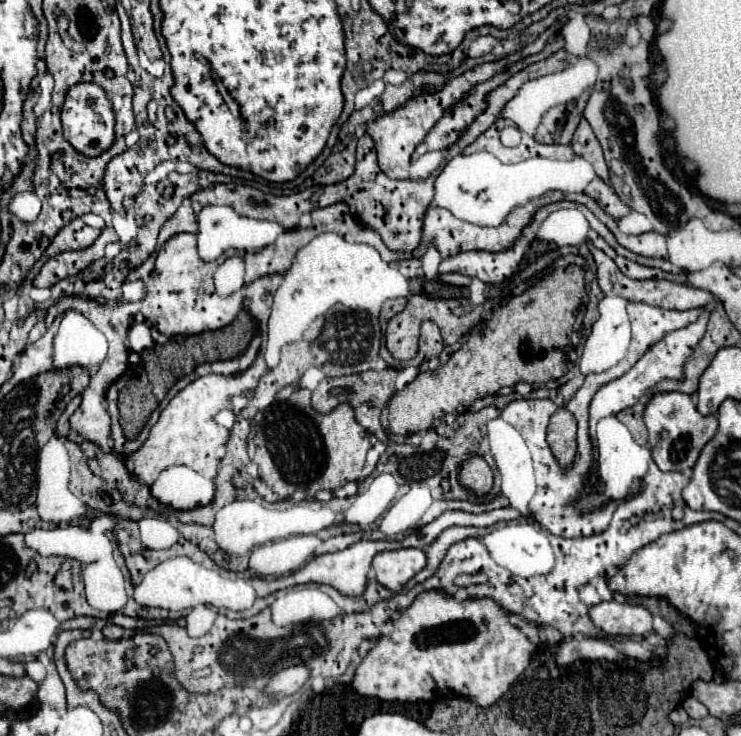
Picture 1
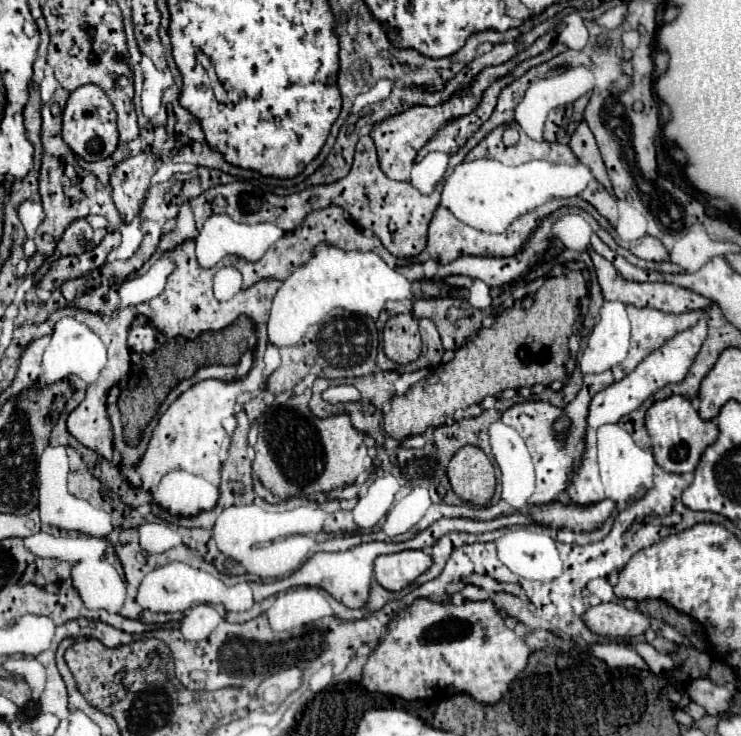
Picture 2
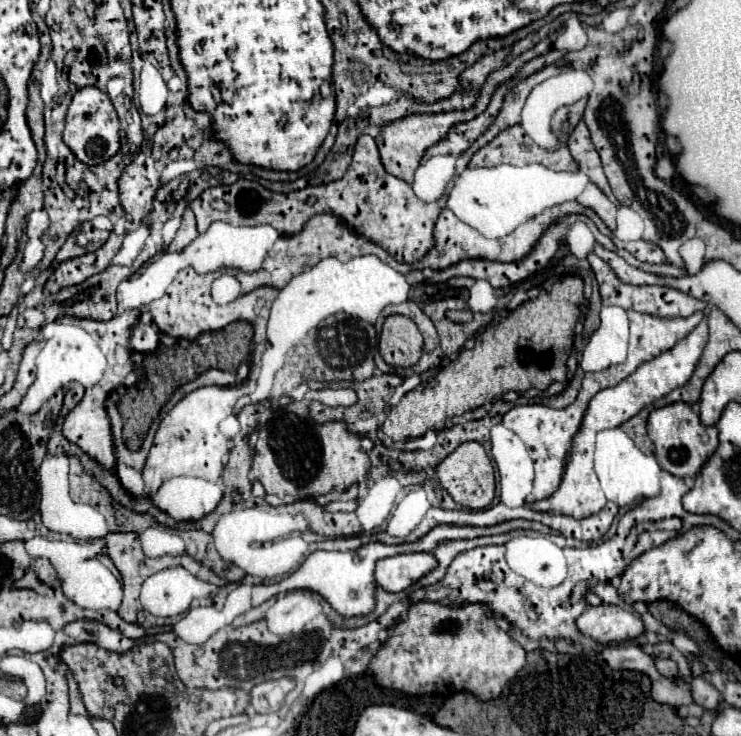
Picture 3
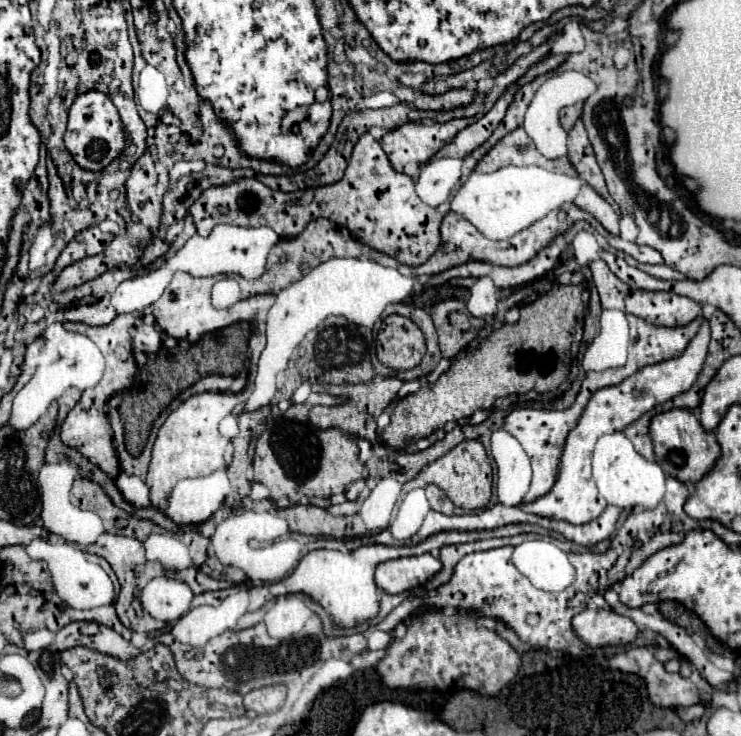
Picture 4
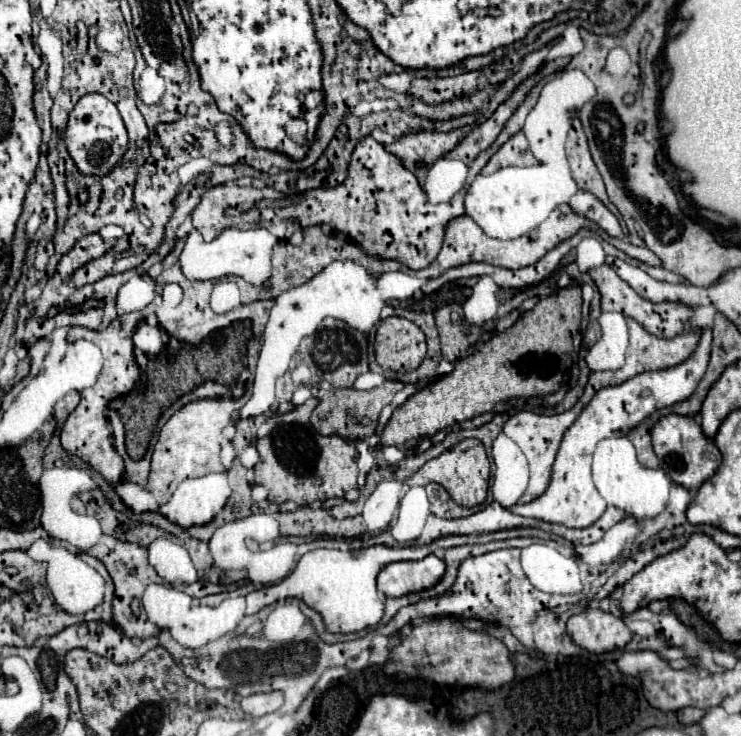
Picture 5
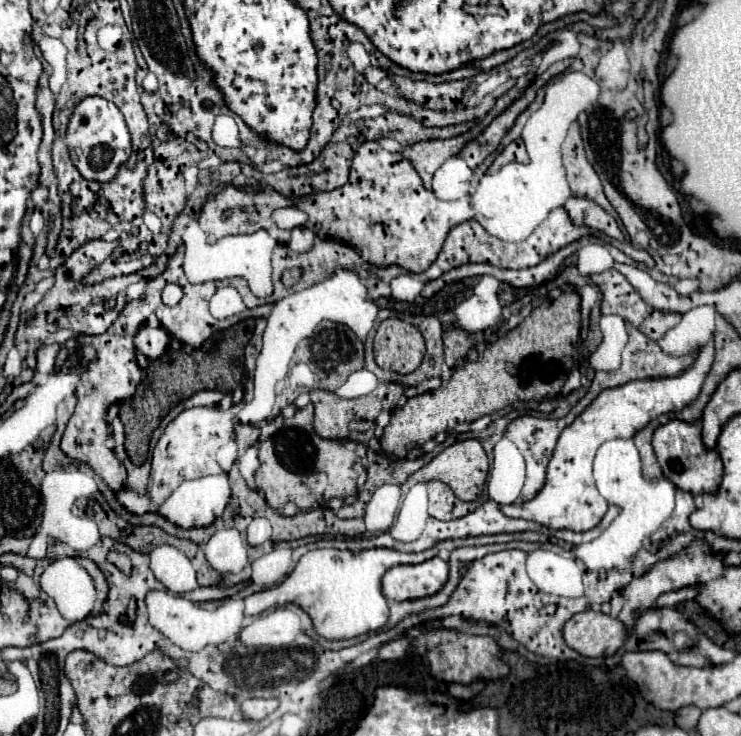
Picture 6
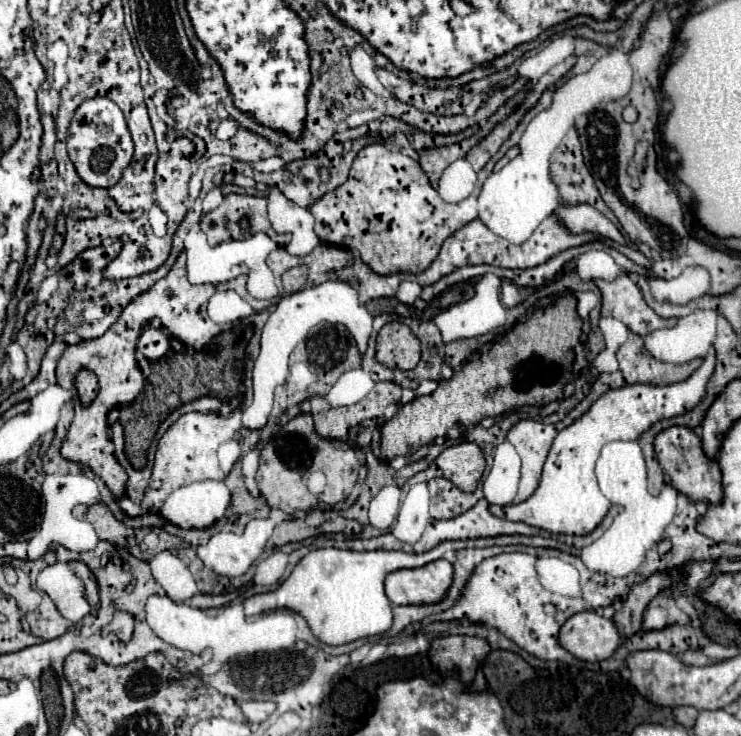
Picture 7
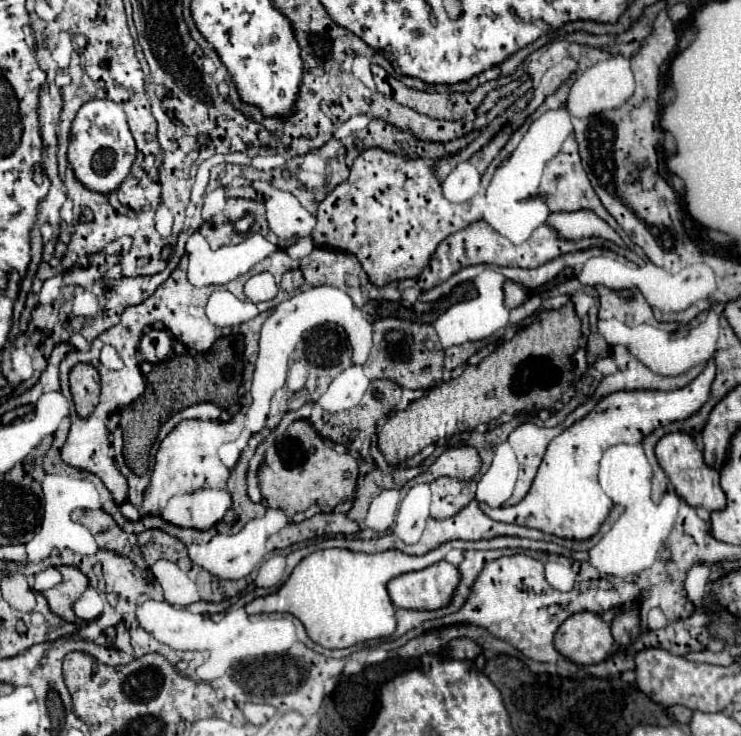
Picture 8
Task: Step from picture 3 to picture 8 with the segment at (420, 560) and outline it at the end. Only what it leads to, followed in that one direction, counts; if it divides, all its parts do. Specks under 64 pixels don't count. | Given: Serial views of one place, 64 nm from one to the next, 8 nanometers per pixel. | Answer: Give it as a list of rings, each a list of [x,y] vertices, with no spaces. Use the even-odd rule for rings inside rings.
[[[436,562],[420,572],[406,572],[388,584],[392,602],[408,610],[444,608],[460,584],[460,570],[450,562]]]

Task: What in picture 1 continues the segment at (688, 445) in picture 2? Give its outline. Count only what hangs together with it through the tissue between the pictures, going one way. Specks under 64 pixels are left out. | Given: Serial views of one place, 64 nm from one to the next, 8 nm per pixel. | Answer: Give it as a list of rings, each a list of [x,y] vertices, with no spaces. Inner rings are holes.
[[[664,392],[656,394],[644,412],[644,424],[648,428],[648,444],[652,448],[654,462],[664,472],[684,472],[692,468],[698,460],[700,450],[716,434],[718,420],[714,416],[702,416],[688,394]]]

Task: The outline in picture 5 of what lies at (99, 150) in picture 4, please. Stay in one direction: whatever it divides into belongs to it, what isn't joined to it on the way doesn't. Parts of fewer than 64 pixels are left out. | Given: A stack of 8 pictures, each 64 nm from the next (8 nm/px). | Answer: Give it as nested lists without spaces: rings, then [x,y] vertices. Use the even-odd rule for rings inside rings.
[[[86,94],[78,100],[74,110],[70,112],[64,140],[76,168],[86,176],[106,176],[128,150],[128,132],[122,116],[116,104],[102,94]]]

